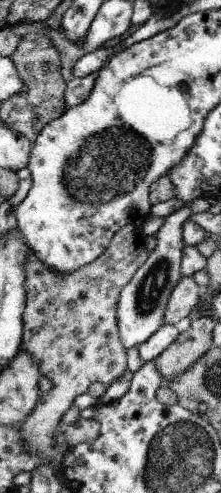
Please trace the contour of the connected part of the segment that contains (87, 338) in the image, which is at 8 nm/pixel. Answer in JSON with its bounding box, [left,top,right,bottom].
[22,224,150,473]

